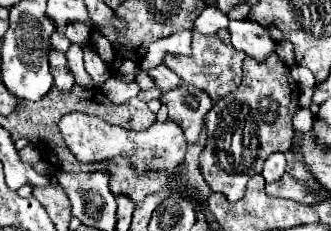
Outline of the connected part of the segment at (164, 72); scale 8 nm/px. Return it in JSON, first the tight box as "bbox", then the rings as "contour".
{"bbox":[148,64,180,92],"contour":[[[164,64],[152,68],[148,74],[154,78],[156,86],[158,86],[162,92],[170,92],[172,88],[178,88],[178,86],[180,86],[180,78],[178,78],[168,66],[164,66]]]}

